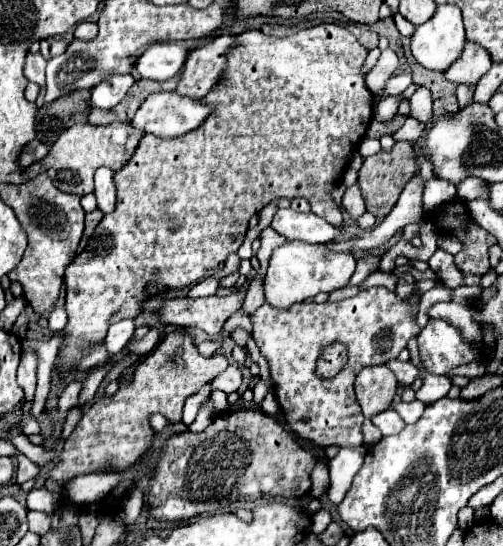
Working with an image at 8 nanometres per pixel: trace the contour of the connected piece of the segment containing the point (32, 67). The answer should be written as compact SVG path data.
M28 53L26 65L24 65L24 75L28 77L28 81L38 83L42 87L44 85L44 67L46 67L46 59L42 55Z

